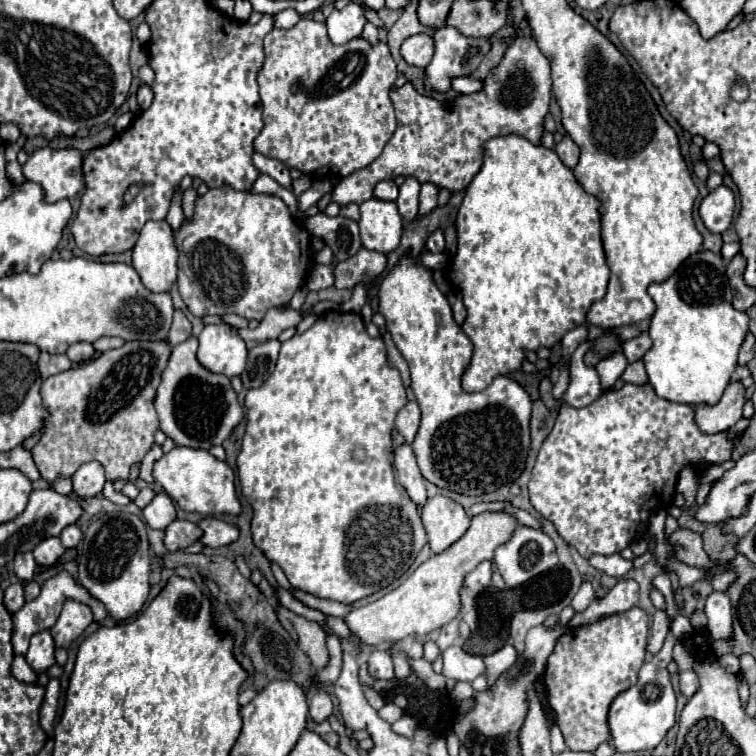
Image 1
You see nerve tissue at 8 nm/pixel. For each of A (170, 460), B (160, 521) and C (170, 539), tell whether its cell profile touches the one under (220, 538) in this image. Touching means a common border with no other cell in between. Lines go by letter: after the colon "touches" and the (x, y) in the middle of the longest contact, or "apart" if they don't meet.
A: touches (212, 516)
B: apart
C: touches (200, 529)

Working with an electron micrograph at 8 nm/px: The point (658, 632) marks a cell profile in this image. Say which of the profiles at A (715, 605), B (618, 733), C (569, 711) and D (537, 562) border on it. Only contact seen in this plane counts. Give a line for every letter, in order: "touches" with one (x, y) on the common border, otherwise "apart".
A: apart
B: touches (662, 645)
C: touches (648, 636)
D: apart

